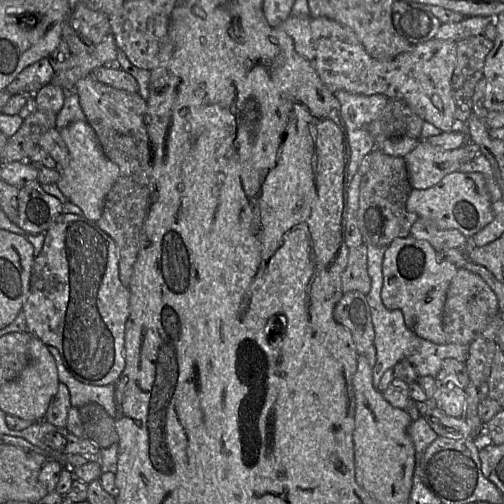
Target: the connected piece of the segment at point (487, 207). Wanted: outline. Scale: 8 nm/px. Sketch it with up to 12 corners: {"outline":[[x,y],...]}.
{"outline":[[479,172],[412,189],[407,210],[471,239],[493,220]]}

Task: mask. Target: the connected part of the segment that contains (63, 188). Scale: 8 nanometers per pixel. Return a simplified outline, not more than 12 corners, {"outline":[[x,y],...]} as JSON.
{"outline":[[86,120],[58,130],[69,163],[56,185],[98,221],[119,167]]}

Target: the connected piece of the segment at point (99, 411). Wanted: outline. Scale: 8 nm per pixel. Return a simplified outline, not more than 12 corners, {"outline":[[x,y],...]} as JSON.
{"outline":[[97,403],[79,408],[85,437],[100,449],[118,442],[114,418]]}

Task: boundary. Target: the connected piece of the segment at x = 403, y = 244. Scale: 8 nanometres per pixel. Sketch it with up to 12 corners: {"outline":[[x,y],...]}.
{"outline":[[428,241],[384,253],[382,302],[418,337],[446,344],[457,266]]}

